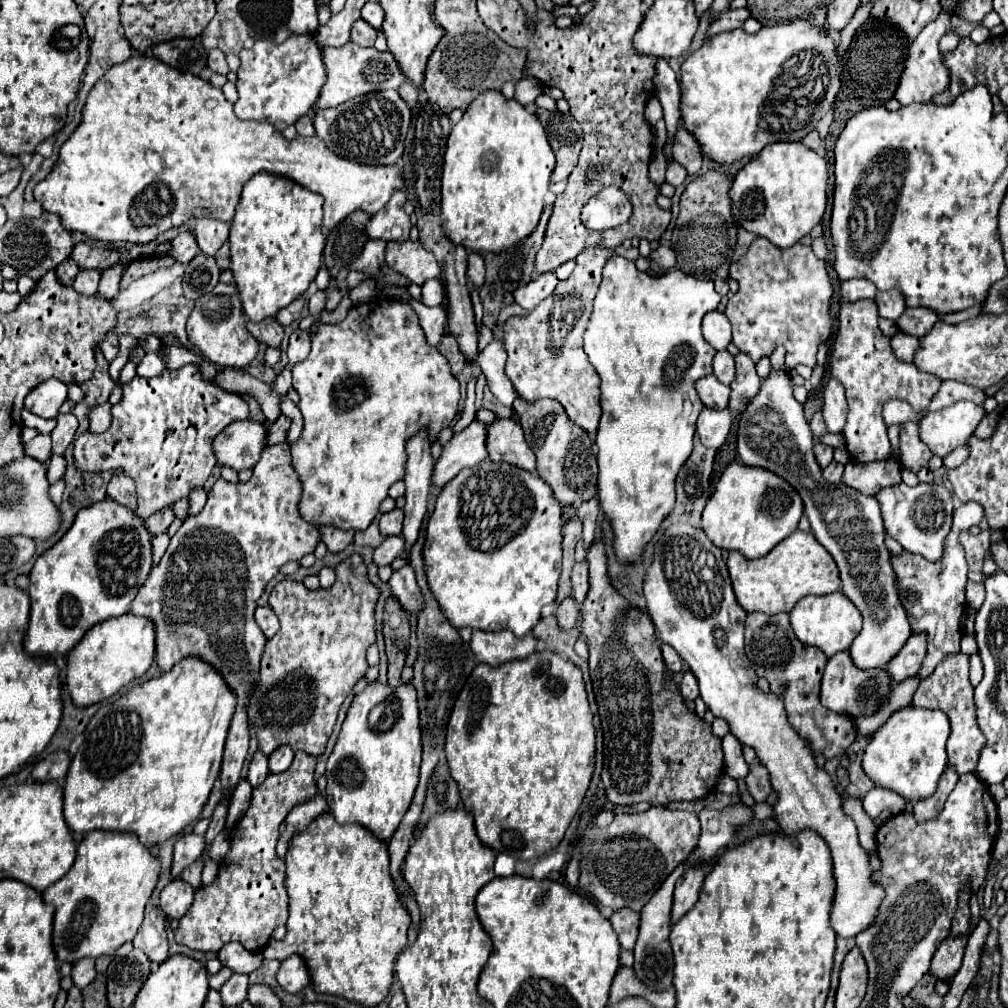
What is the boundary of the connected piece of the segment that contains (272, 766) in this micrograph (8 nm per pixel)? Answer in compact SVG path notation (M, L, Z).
M279 747L269 755L269 771L271 773L283 773L293 761L291 747Z

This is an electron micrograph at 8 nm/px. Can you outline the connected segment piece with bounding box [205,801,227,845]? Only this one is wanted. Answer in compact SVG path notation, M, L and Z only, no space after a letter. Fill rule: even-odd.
M221 801L221 803L215 807L215 811L213 811L211 825L209 825L207 833L205 833L205 843L207 843L207 845L225 829L225 819L227 819L227 809L223 809L223 801Z

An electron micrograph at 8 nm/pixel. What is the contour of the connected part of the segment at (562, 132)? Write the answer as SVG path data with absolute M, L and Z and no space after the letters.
M537 109L535 111L539 121L543 123L547 135L549 135L549 145L557 157L555 171L551 175L551 183L559 183L571 175L571 171L577 167L579 151L583 145L583 133L579 123L565 113L559 111L547 111L547 109Z

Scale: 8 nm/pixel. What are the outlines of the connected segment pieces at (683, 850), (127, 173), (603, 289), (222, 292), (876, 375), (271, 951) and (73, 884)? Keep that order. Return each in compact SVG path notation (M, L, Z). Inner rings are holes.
M655 805L647 813L615 817L615 821L605 829L595 829L593 825L589 825L585 837L581 839L583 869L579 887L613 911L619 911L623 907L641 911L643 905L663 885L667 875L671 875L671 871L689 857L689 853L697 845L697 839L697 815L671 811L665 805Z
M135 55L119 65L113 65L95 83L83 107L83 119L79 127L61 145L53 171L33 189L33 193L45 211L57 213L61 217L63 227L67 227L69 231L81 231L89 239L107 243L149 243L159 233L171 227L179 227L189 217L213 217L231 223L241 199L243 185L259 171L287 175L303 187L323 195L324 229L333 229L355 209L377 213L389 201L395 189L403 189L403 181L397 177L393 165L371 167L351 163L333 155L317 135L297 135L293 141L287 141L277 129L267 123L243 123L233 113L233 105L225 99L221 89L213 87L197 75L179 73L155 57ZM157 183L169 187L175 203L181 205L181 213L169 213L163 219L157 219L157 225L135 227L133 219L129 217L131 205L141 191Z
M611 257L603 269L603 283L597 291L595 297L595 305L593 305L593 313L591 319L587 323L587 329L583 333L583 349L591 361L591 365L595 367L595 371L601 377L601 407L603 407L603 415L601 415L601 423L597 429L597 437L595 443L599 447L597 453L597 463L599 463L599 477L597 477L597 489L599 489L599 509L601 513L609 519L611 529L613 529L613 551L619 559L619 563L625 565L633 565L633 563L641 563L643 561L643 553L647 543L655 537L655 533L659 531L661 523L667 519L667 515L675 509L675 479L677 479L677 471L679 467L683 467L683 463L689 459L691 451L693 451L693 437L695 437L695 423L697 417L703 409L701 399L695 391L695 383L701 377L711 375L711 363L715 357L715 349L711 345L707 345L707 341L701 335L701 319L707 311L717 309L719 305L719 293L713 289L711 281L701 281L695 279L691 275L683 275L677 267L663 273L663 275L655 275L651 277L649 273L643 273L637 269L637 265L629 259L623 257Z
M217 283L215 289L197 299L195 309L187 321L187 335L193 347L197 347L211 363L219 367L247 367L259 353L257 339L245 327L247 317L243 315L243 303L235 285Z
M871 299L841 305L829 371L831 377L839 379L847 391L849 415L843 435L847 439L847 451L851 453L851 459L857 463L887 461L895 457L887 437L887 425L881 415L883 405L889 399L901 399L915 411L921 411L929 407L931 397L941 387L941 379L935 379L935 375L927 375L915 365L903 363L895 357L891 349L891 337L883 335L877 325L877 307Z
M321 813L307 829L291 837L285 863L285 885L289 895L287 935L281 941L271 939L261 951L263 957L283 961L297 953L309 965L315 991L341 995L359 1005L375 1007L389 993L393 983L393 961L407 945L407 929L411 923L409 911L395 891L393 877L389 873L387 843L359 823L339 825L331 813Z
M91 831L85 833L77 847L77 857L67 875L43 891L43 899L55 905L53 921L53 949L59 961L75 963L83 957L97 959L99 955L115 953L123 943L133 941L137 929L143 923L145 905L159 881L161 861L151 853L149 847L139 843L135 833L113 833L113 831Z

